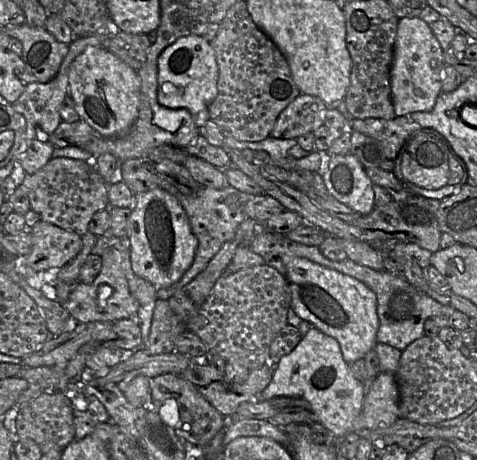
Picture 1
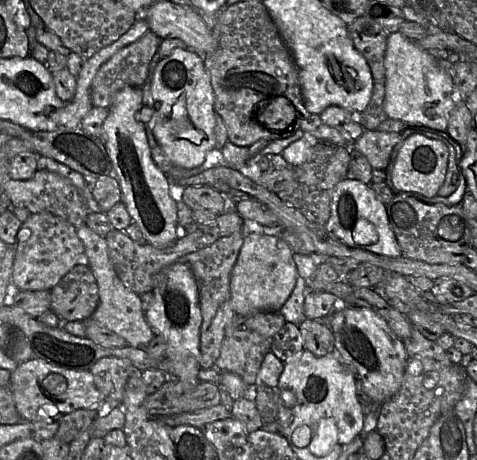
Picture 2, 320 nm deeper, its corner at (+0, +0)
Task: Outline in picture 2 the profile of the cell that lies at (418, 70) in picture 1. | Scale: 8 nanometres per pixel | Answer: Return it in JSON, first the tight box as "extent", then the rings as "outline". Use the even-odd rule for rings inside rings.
{"extent":[384,31,457,130],"outline":[[[399,31],[388,35],[384,55],[385,96],[384,111],[388,118],[406,123],[421,123],[424,126],[446,130],[451,111],[457,99],[454,83],[429,51]]]}

